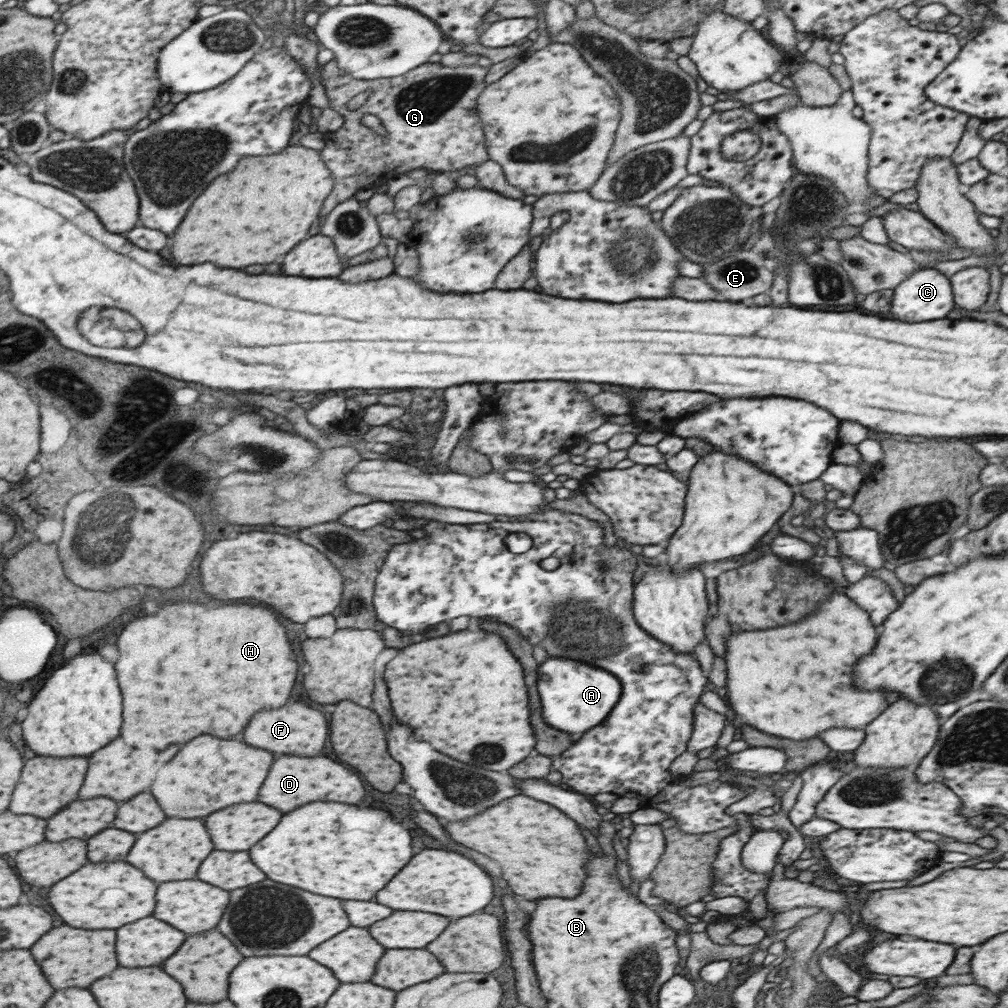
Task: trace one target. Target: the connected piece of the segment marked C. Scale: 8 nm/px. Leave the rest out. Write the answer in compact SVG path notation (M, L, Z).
M916 269L910 276L906 277L900 286L893 290L894 296L891 300L891 310L896 320L940 320L955 307L953 290L948 277L937 269Z

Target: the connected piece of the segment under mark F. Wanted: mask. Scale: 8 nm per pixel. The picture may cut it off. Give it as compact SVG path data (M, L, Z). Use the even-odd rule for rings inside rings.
M300 702L292 706L284 706L278 710L264 710L250 720L250 728L246 728L246 744L254 744L254 748L266 748L272 754L296 754L296 756L316 756L324 748L328 738L328 722L326 718Z

